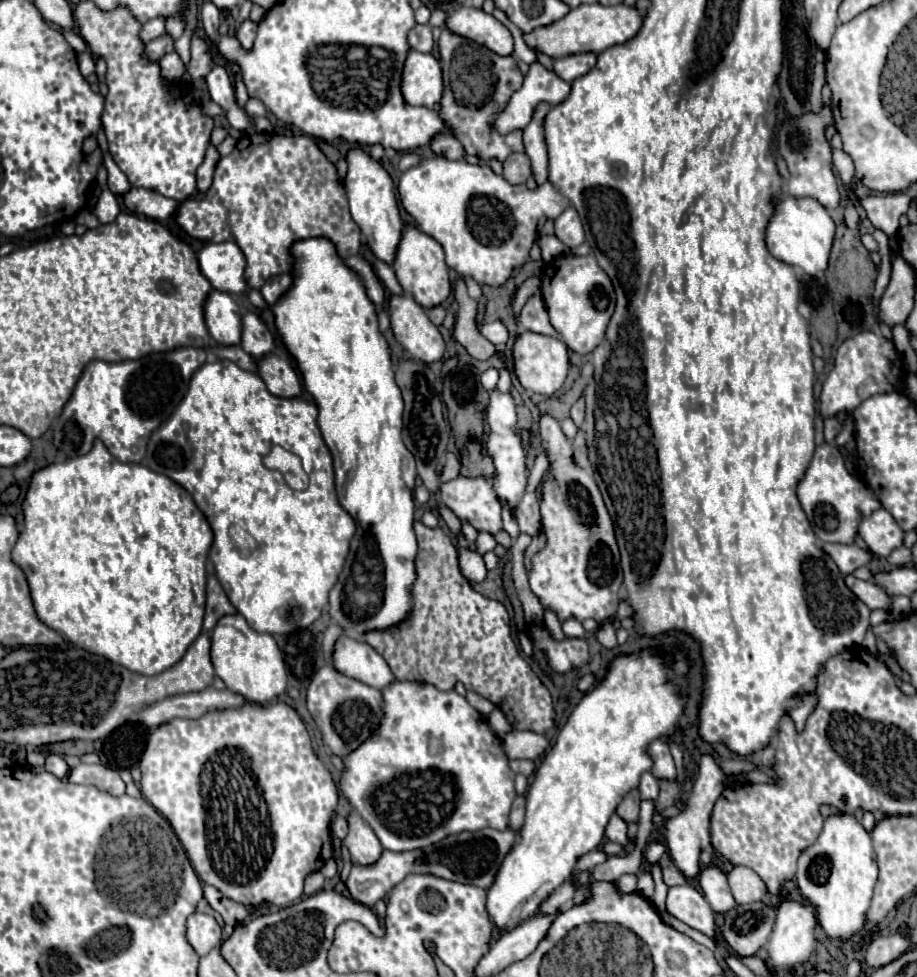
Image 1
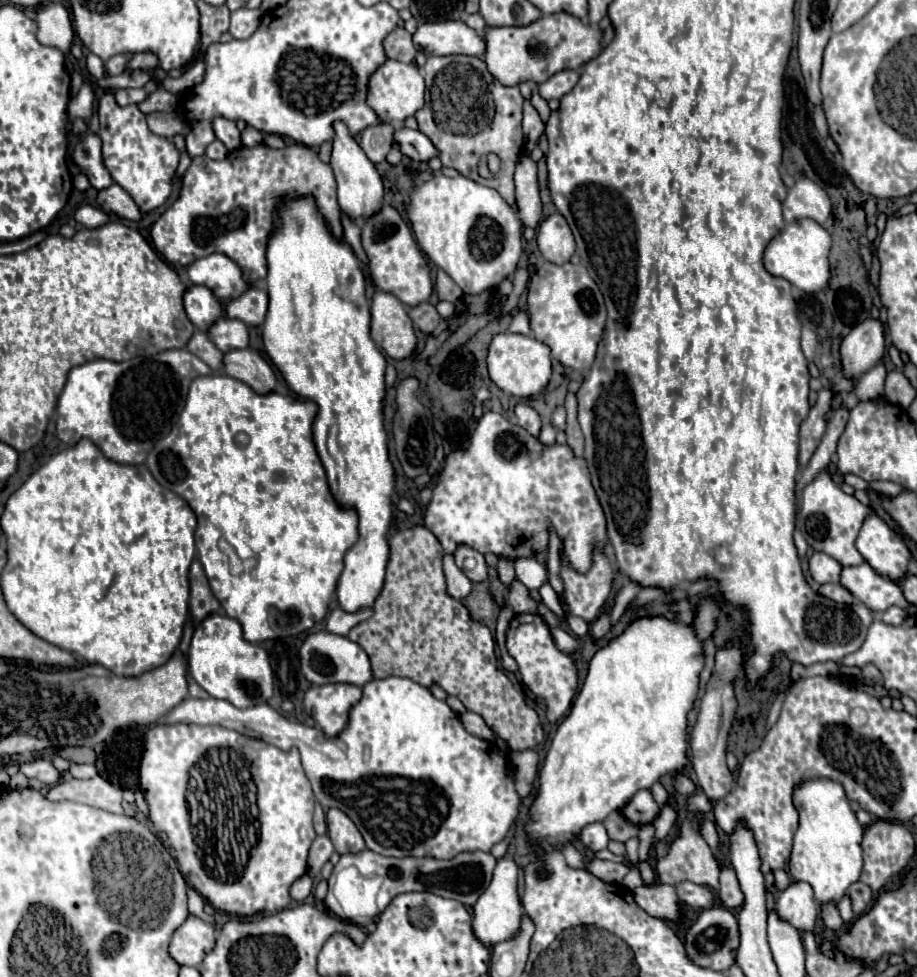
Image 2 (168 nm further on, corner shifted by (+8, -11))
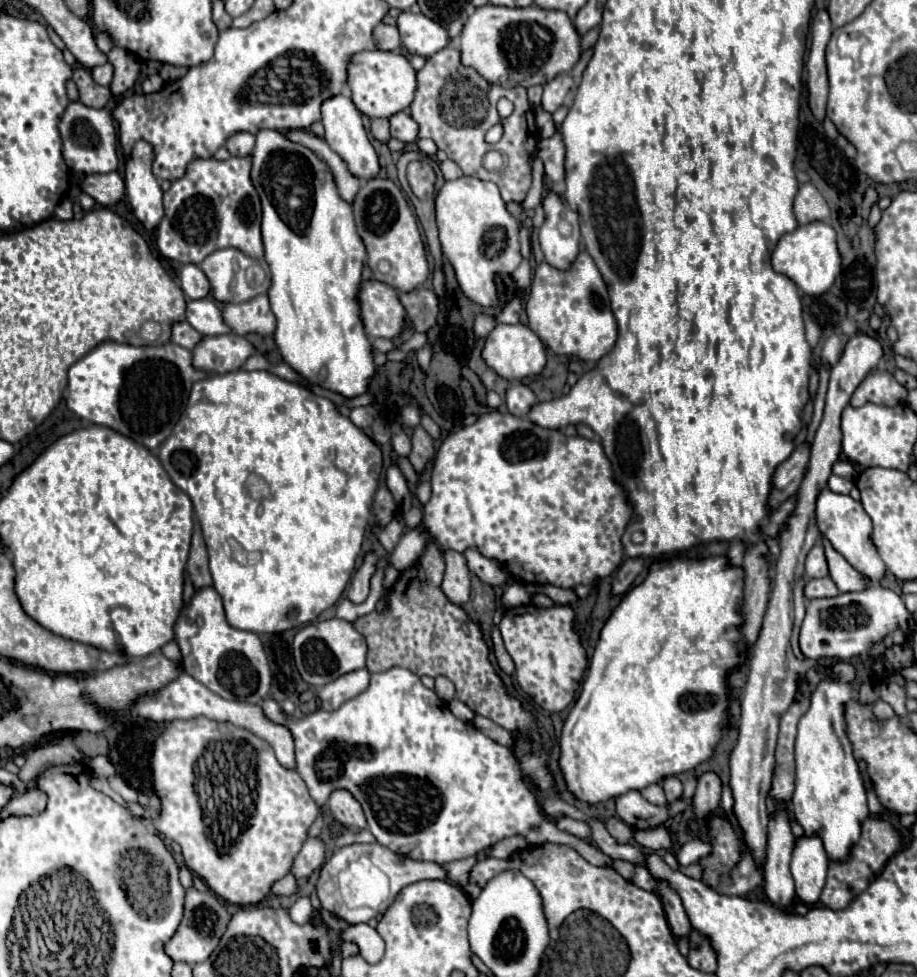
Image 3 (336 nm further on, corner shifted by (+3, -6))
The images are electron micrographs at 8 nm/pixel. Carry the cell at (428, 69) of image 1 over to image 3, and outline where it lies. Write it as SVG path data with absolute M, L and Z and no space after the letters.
M383 50L359 52L349 64L347 86L361 114L369 118L391 118L393 114L407 110L413 102L413 96L417 92L417 72L403 54Z

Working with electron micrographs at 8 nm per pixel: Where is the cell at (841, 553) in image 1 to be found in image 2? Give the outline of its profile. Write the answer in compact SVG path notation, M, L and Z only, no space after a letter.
M814 553L808 561L808 569L810 575L816 583L838 583L840 579L840 563L834 561L830 555L826 553Z

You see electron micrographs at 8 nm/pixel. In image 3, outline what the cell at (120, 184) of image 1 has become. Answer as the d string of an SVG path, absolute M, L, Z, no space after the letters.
M71 102L59 122L59 132L63 140L63 158L71 170L83 174L107 174L117 170L117 132L109 108L95 110L83 106L81 102Z

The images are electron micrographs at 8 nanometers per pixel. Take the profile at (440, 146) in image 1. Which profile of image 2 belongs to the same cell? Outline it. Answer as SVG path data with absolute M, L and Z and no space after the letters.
M398 125L394 129L394 141L400 153L408 155L414 161L428 161L438 155L432 141L428 141L424 133L420 133L418 129L408 129L406 125Z

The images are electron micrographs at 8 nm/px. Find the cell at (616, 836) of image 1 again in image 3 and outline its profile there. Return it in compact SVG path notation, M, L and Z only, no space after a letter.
M563 816L557 820L557 828L563 830L563 832L569 832L581 840L587 840L591 838L589 836L589 824L583 822L583 820L575 820L575 818L569 818L569 816Z

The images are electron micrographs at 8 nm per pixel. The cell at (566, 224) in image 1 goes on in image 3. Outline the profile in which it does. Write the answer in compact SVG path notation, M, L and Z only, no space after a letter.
M555 192L543 198L545 222L539 228L539 244L545 260L561 270L567 270L579 252L579 220Z

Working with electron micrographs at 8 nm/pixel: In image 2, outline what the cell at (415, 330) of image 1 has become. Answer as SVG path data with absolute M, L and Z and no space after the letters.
M376 291L370 313L370 335L374 343L392 359L410 357L416 349L416 335L406 313L406 305L400 303L392 293Z

